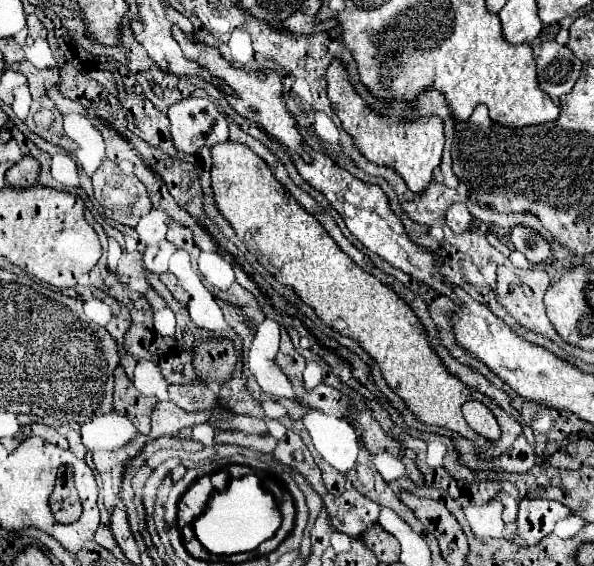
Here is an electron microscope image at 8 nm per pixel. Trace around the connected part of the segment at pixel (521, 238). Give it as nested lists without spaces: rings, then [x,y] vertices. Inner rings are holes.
[[[514,226],[510,232],[510,240],[512,240],[514,248],[518,252],[522,252],[528,258],[528,262],[532,262],[532,264],[540,264],[552,256],[550,244],[542,236],[538,236],[532,228]]]

